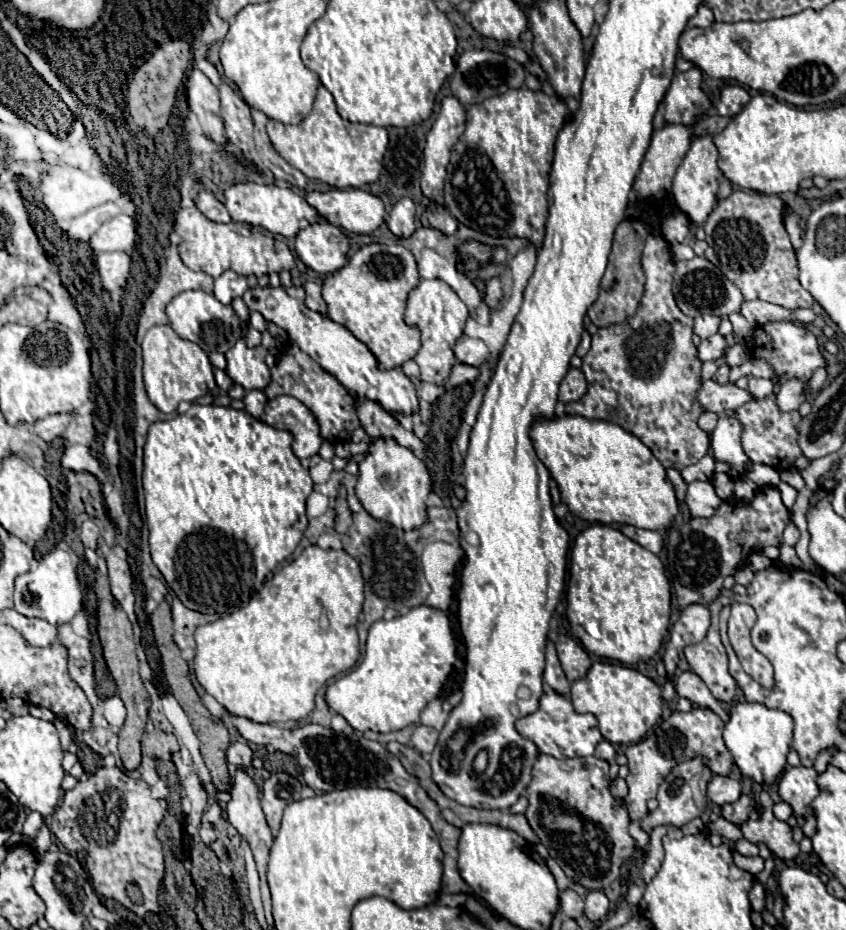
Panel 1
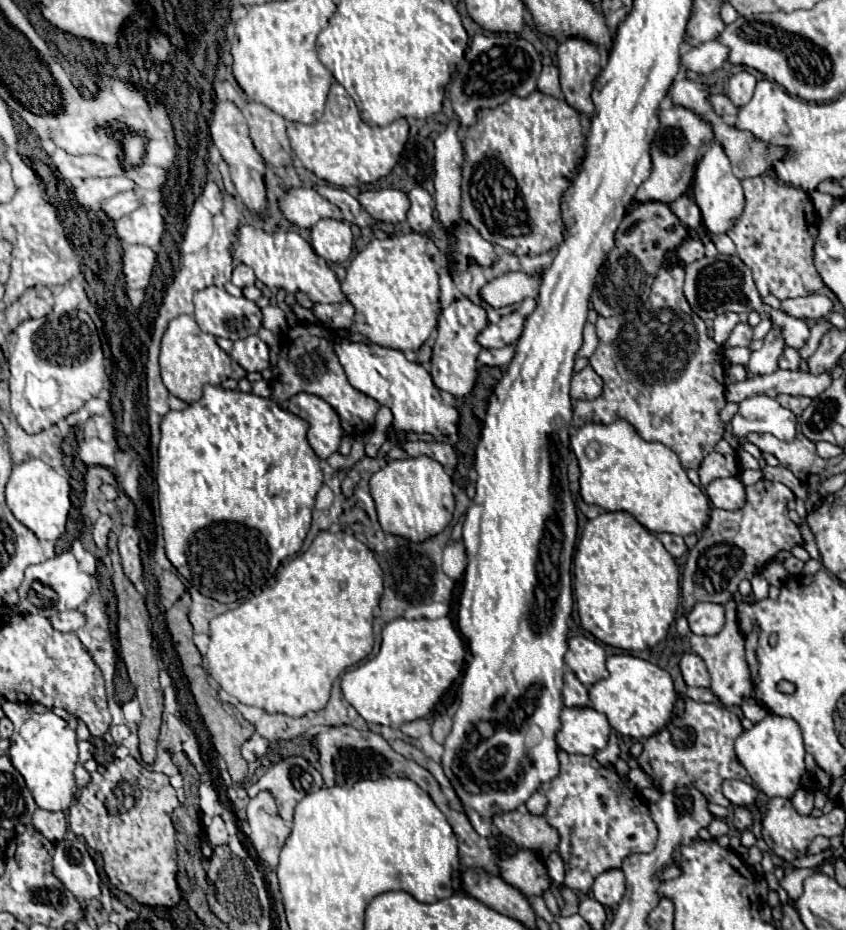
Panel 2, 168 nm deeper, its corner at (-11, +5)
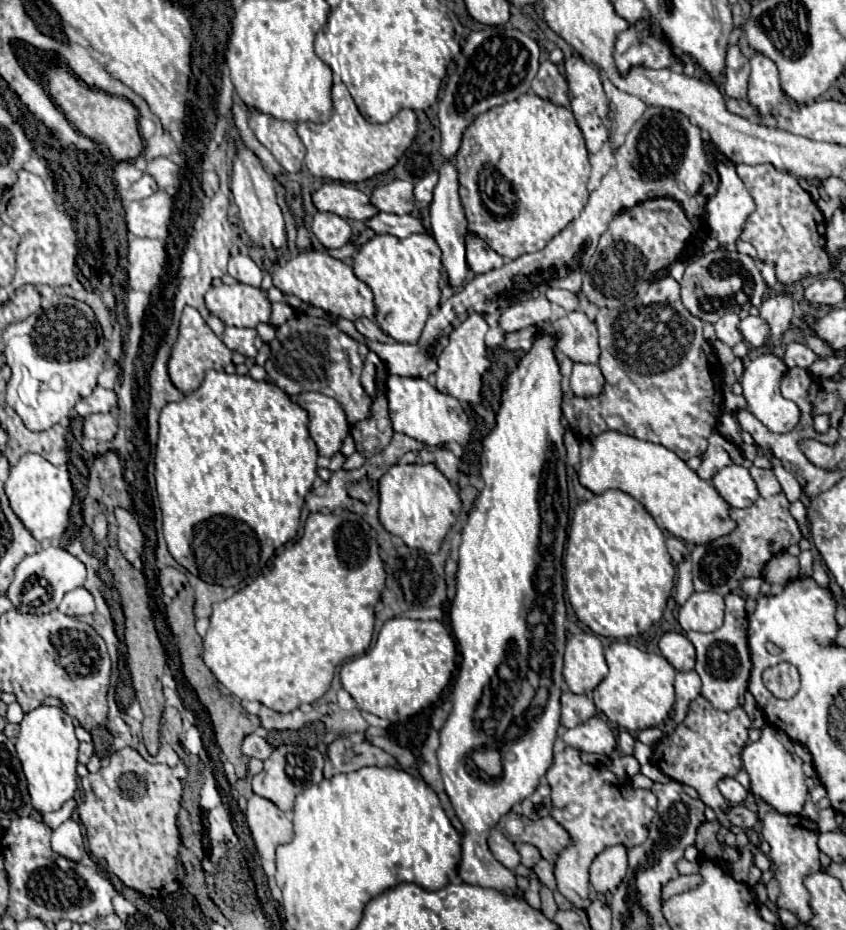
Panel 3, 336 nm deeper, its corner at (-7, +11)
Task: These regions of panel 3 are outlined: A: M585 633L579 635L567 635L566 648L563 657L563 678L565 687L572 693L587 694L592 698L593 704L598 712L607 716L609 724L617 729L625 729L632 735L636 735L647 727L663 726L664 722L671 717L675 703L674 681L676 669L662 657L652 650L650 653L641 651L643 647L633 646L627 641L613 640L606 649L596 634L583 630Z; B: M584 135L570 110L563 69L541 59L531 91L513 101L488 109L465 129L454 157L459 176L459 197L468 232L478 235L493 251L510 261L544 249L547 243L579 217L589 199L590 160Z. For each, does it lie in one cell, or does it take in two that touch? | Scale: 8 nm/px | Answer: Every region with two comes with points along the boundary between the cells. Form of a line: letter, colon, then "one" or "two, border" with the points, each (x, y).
A: two, border (604, 649), (603, 655), (607, 671), (590, 691), (590, 694)
B: two, border (531, 92), (550, 100), (569, 108)

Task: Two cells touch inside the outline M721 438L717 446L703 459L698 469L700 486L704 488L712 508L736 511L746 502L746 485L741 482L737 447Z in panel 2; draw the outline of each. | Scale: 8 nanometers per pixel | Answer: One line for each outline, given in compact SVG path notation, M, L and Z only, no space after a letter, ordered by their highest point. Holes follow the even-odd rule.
M727 437L721 438L717 446L703 459L698 469L701 488L707 488L714 479L740 476L742 468L739 467L737 447L727 443Z
M740 476L714 479L704 488L712 508L736 511L742 509L746 502L746 485Z

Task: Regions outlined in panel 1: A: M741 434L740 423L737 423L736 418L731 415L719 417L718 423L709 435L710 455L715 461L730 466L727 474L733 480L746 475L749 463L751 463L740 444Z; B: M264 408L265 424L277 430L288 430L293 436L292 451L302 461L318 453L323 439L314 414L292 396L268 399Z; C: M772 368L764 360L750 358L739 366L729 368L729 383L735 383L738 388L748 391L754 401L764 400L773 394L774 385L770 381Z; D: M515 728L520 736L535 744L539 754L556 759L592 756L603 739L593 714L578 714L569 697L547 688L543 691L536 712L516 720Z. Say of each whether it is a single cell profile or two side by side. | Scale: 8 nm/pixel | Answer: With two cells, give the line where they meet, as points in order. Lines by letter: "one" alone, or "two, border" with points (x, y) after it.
A: one
B: one
C: two, border (768, 379), (751, 376), (740, 378), (735, 383)
D: one

